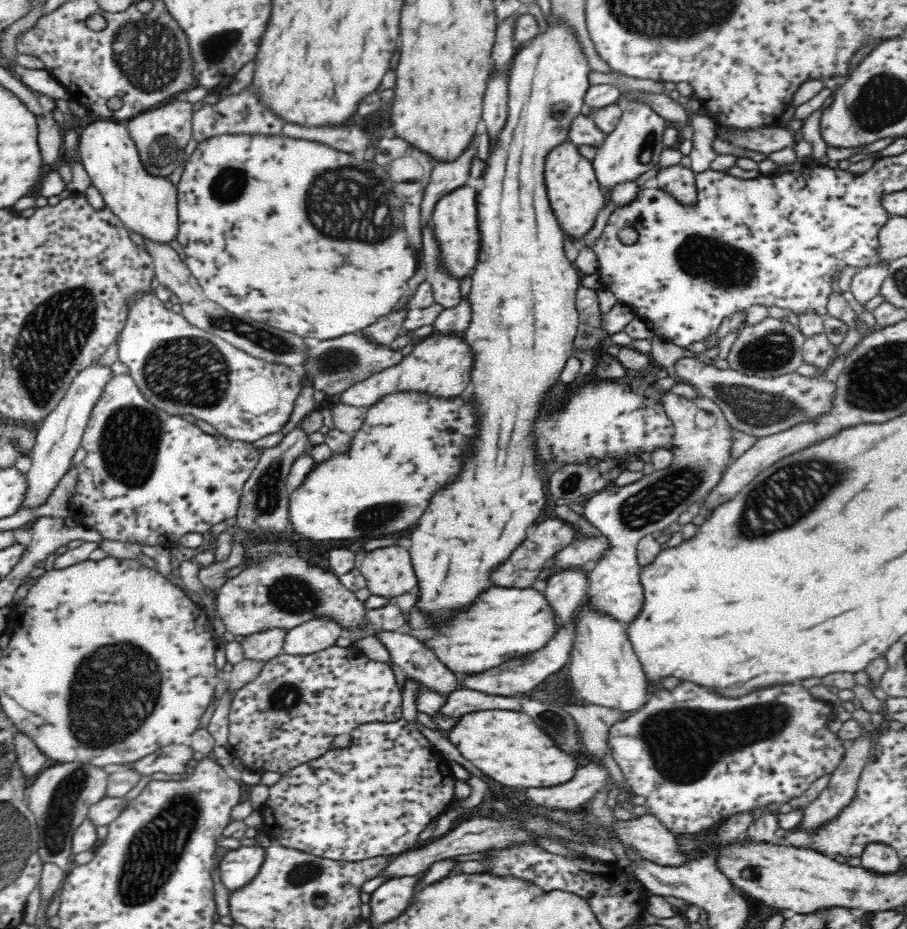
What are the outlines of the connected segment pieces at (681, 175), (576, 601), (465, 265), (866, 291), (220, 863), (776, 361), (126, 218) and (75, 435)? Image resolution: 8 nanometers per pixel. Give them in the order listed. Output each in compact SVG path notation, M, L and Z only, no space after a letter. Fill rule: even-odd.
M680 164L658 168L655 174L658 186L664 192L671 194L682 204L696 204L698 191L696 191L695 172Z
M590 564L564 568L561 572L548 575L546 599L557 612L557 620L561 626L570 620L572 611L578 608L586 598L590 572L587 568L590 568Z
M464 185L449 192L436 203L432 216L433 231L441 246L445 268L452 276L464 278L480 260L481 234L476 188Z
M876 264L860 267L851 272L849 277L850 290L854 295L854 302L865 308L867 302L878 296L884 279L888 276L889 264Z
M243 846L236 849L221 849L224 854L220 860L217 860L216 865L220 869L220 878L228 891L235 891L248 884L256 876L260 870L261 864L264 862L265 849L260 846Z
M767 317L754 326L745 326L734 341L727 361L729 368L746 376L776 378L783 374L796 373L803 363L803 344L805 336L788 322Z
M89 120L78 138L80 162L91 178L91 184L100 190L105 206L124 223L124 226L154 242L166 243L177 238L177 186L168 178L146 172L126 121Z
M94 362L78 373L64 398L40 421L36 428L36 444L30 454L32 466L25 474L27 490L20 510L38 510L48 502L52 492L56 492L56 486L71 468L72 457L76 448L81 445L83 432L92 409L102 394L104 384L112 377L110 367Z

